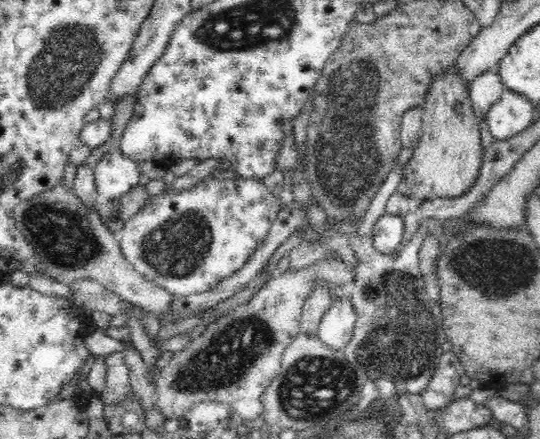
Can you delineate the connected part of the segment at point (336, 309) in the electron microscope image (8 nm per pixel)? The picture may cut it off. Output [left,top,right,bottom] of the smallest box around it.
[317,296,356,350]

